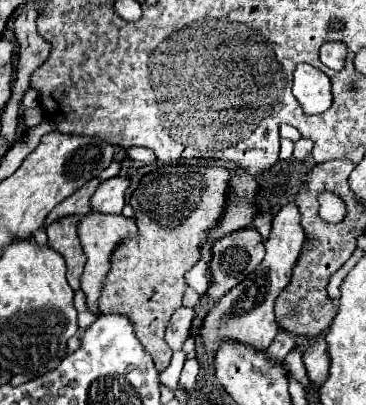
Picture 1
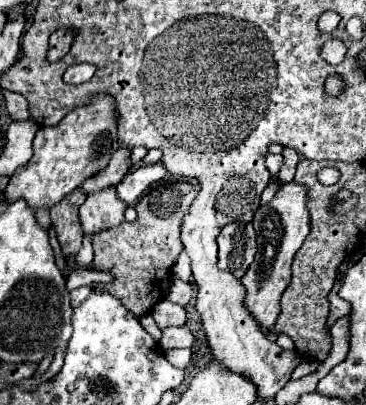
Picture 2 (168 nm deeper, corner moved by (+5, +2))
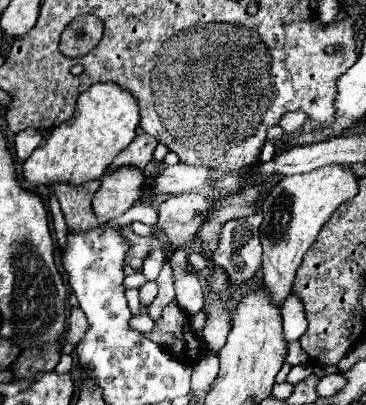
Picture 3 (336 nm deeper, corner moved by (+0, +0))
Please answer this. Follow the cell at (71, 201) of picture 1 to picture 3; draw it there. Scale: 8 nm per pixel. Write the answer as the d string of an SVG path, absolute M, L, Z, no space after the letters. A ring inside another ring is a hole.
M140 132L126 150L122 150L118 154L118 158L114 158L114 162L108 166L106 172L114 172L114 170L120 170L122 166L132 166L132 168L138 168L142 170L150 160L152 160L152 152L156 148L156 138L150 136L150 134L144 134Z

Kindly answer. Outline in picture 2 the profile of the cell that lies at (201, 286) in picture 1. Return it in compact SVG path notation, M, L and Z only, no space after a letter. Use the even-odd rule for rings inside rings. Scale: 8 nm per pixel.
M183 250L181 254L179 254L177 262L173 264L173 274L175 274L175 276L179 276L181 280L185 280L185 282L191 282L191 268L189 268L189 256L187 256L187 252L185 252L185 250Z

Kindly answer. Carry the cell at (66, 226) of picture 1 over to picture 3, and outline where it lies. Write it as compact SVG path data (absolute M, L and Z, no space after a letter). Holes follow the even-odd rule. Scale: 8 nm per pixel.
M100 180L86 182L82 186L70 186L70 184L54 184L54 194L62 206L66 224L70 232L90 232L100 226L96 216L92 214L90 200L94 192L98 190Z

